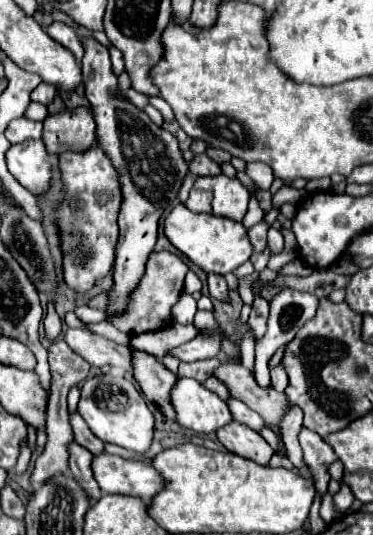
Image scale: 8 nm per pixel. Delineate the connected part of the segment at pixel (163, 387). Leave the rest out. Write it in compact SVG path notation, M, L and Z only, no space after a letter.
M131 350L133 356L133 376L139 382L143 394L155 402L161 412L167 418L175 418L173 406L169 402L169 392L175 386L175 374L169 372L155 356L141 352L141 350Z

